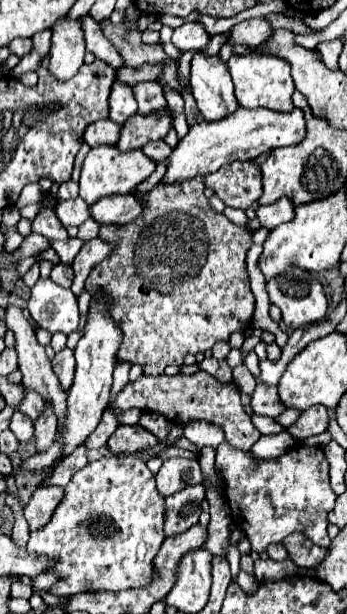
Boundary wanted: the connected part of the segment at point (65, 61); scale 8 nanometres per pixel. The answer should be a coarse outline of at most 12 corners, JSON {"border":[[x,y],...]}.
{"border":[[79,21],[53,25],[49,71],[71,79],[85,57]]}

